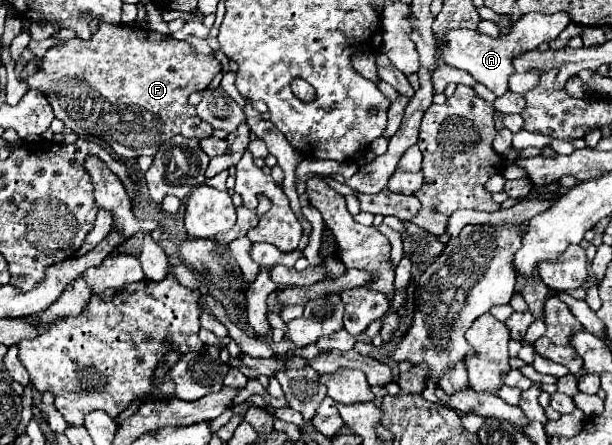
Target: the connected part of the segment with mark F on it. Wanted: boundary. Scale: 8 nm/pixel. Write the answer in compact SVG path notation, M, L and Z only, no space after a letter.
M101 24L97 34L89 40L77 36L49 48L41 58L37 72L27 76L25 82L45 94L55 116L65 122L67 130L97 136L123 158L139 158L155 156L159 146L177 134L187 138L211 136L213 128L197 116L197 110L187 102L187 96L195 90L203 90L219 72L221 64L215 56L193 54L185 40L175 40L173 36L163 36L149 28Z

